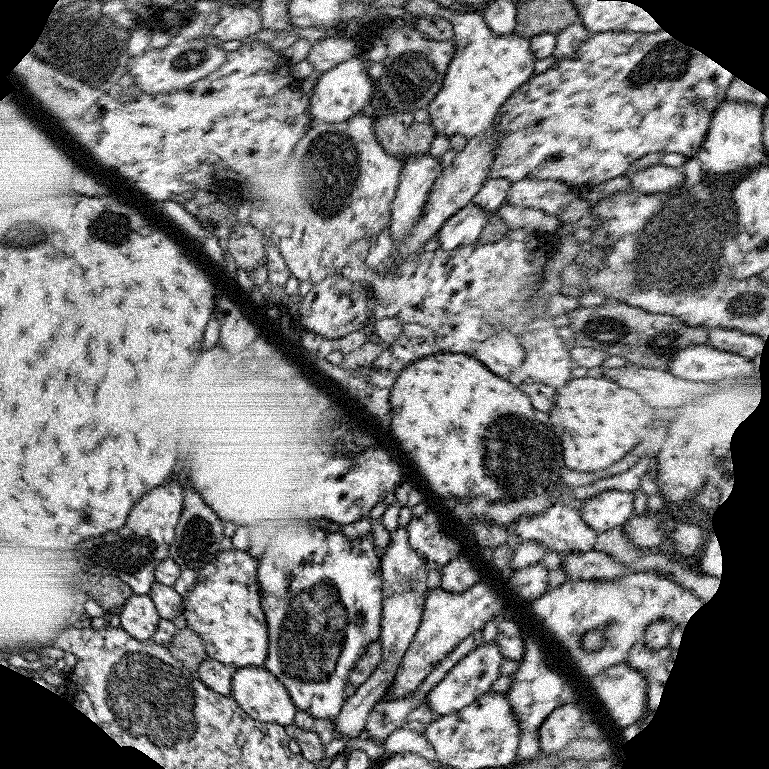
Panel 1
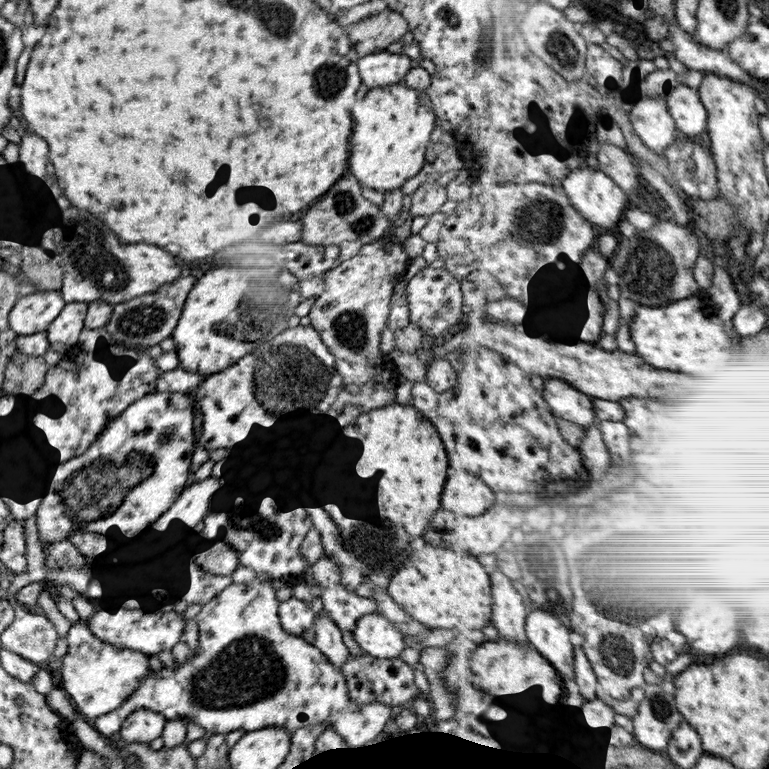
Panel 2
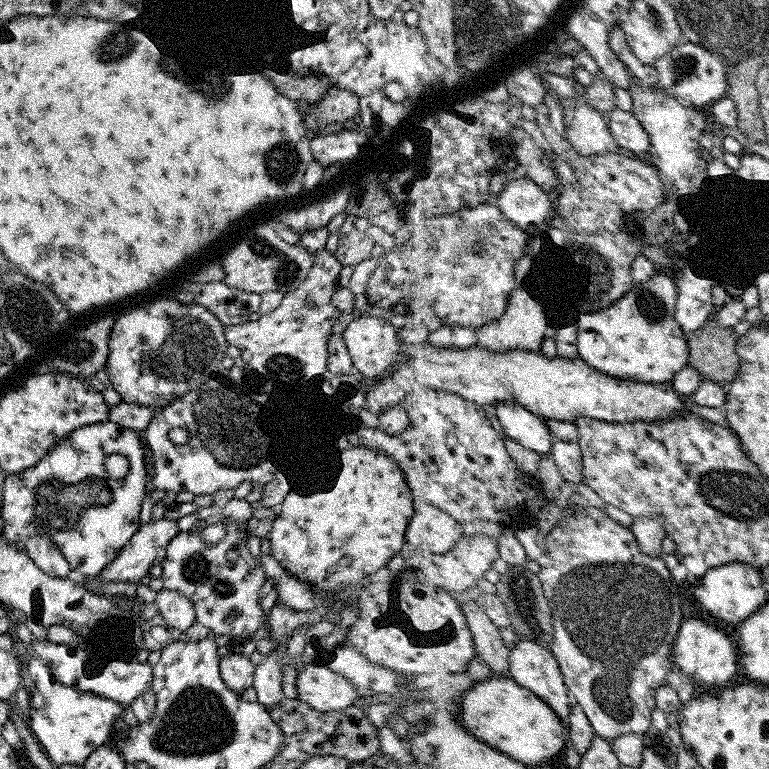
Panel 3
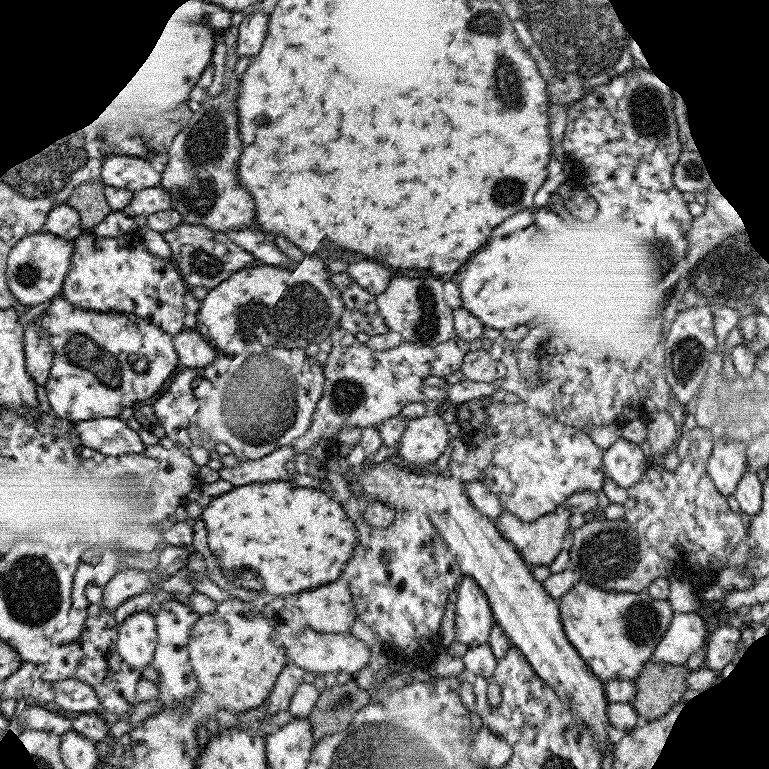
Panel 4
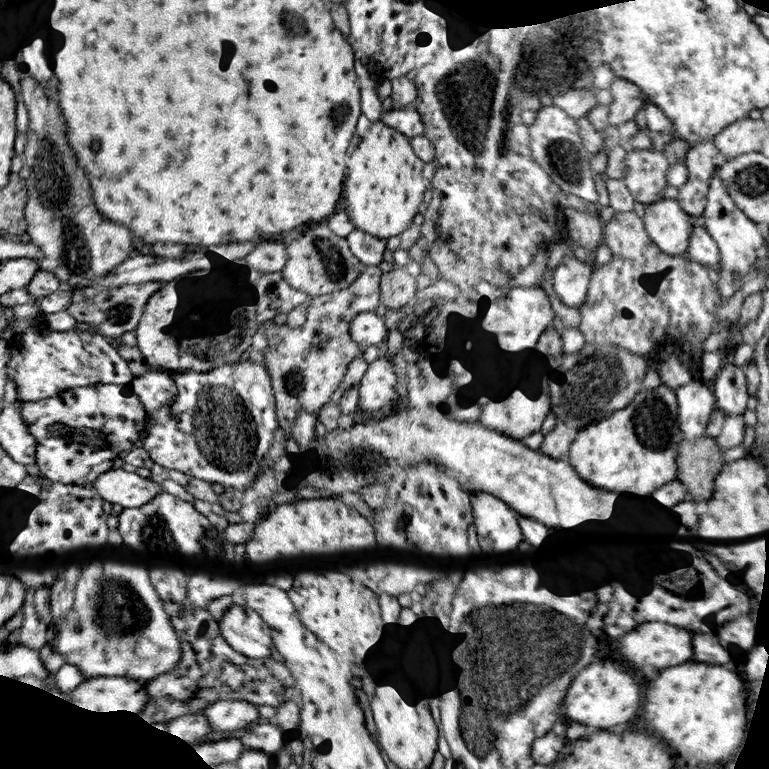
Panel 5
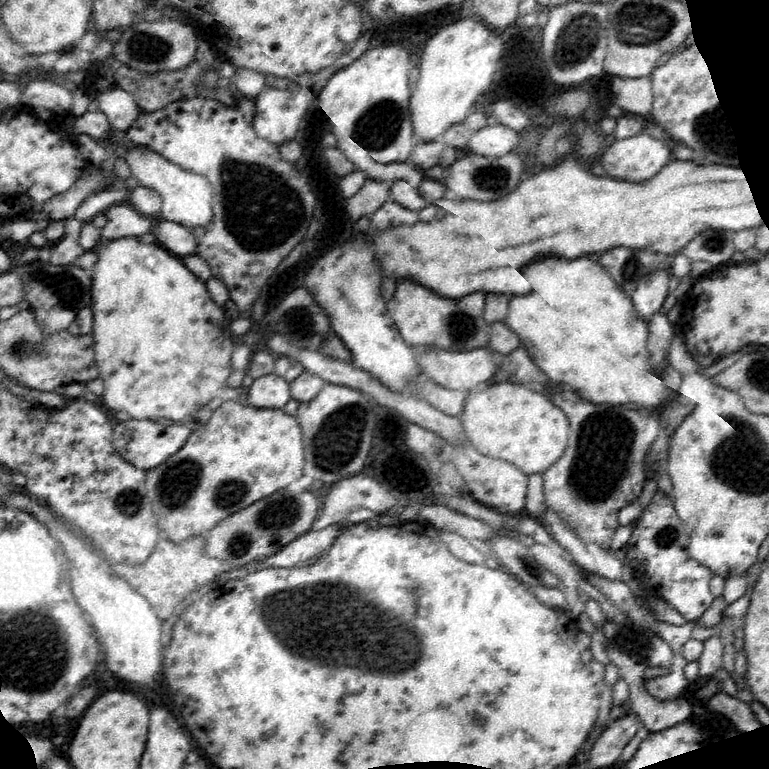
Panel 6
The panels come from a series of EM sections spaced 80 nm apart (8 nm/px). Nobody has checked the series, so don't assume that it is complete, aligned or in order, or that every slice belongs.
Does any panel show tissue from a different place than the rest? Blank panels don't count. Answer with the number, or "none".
6

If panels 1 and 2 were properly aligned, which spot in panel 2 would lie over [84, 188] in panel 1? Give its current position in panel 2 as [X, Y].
[350, 35]

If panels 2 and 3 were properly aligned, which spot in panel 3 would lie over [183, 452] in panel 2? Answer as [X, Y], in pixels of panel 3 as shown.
[137, 485]

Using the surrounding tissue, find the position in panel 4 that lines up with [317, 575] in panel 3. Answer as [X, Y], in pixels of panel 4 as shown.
[211, 561]

